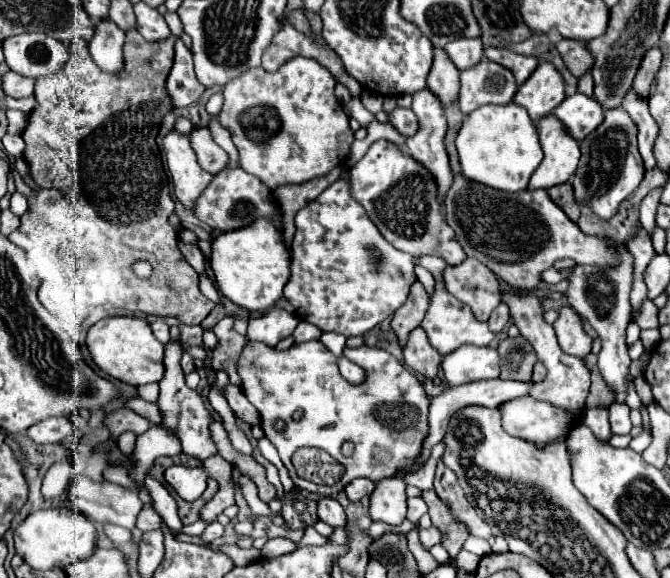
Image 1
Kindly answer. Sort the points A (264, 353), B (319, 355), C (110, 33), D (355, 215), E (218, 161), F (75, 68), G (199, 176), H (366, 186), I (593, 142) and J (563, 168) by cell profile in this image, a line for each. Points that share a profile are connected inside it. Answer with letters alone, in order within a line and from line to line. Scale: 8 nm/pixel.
A B
C
D
E
F
G
H
I
J

